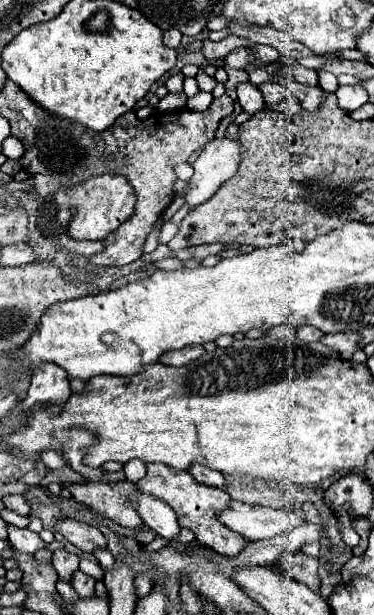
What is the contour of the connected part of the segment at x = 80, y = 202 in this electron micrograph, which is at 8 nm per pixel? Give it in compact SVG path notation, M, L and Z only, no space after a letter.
M102 174L90 176L82 184L56 190L54 200L56 204L66 204L72 210L72 220L68 226L68 234L74 240L104 240L110 232L114 232L122 222L126 222L134 214L136 194L134 188L124 176L118 174Z

